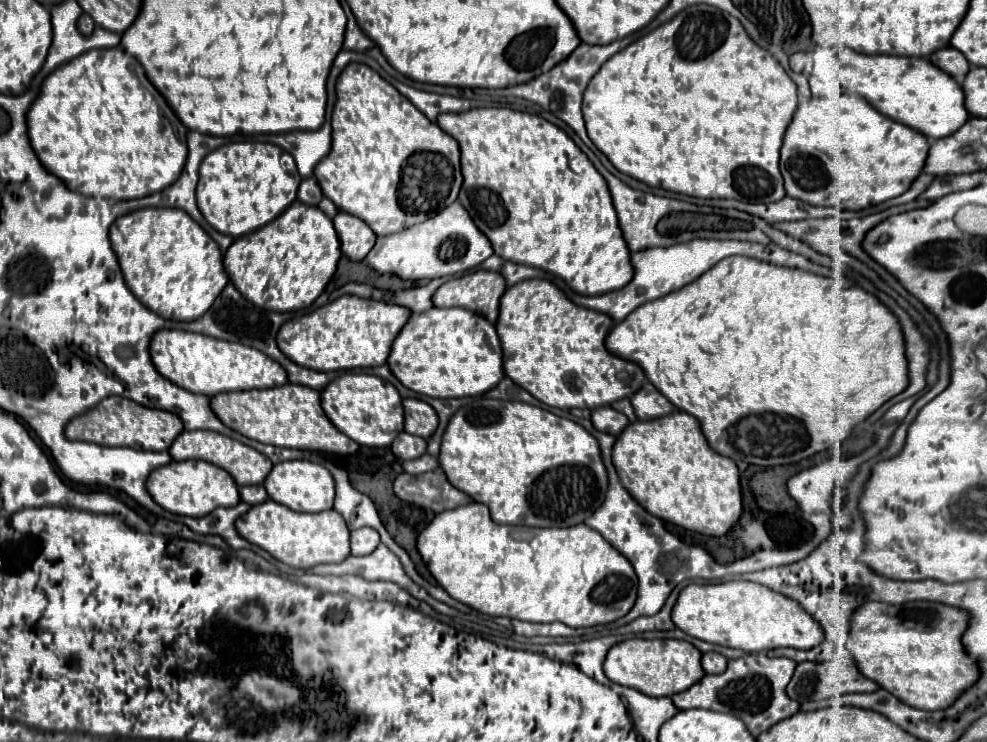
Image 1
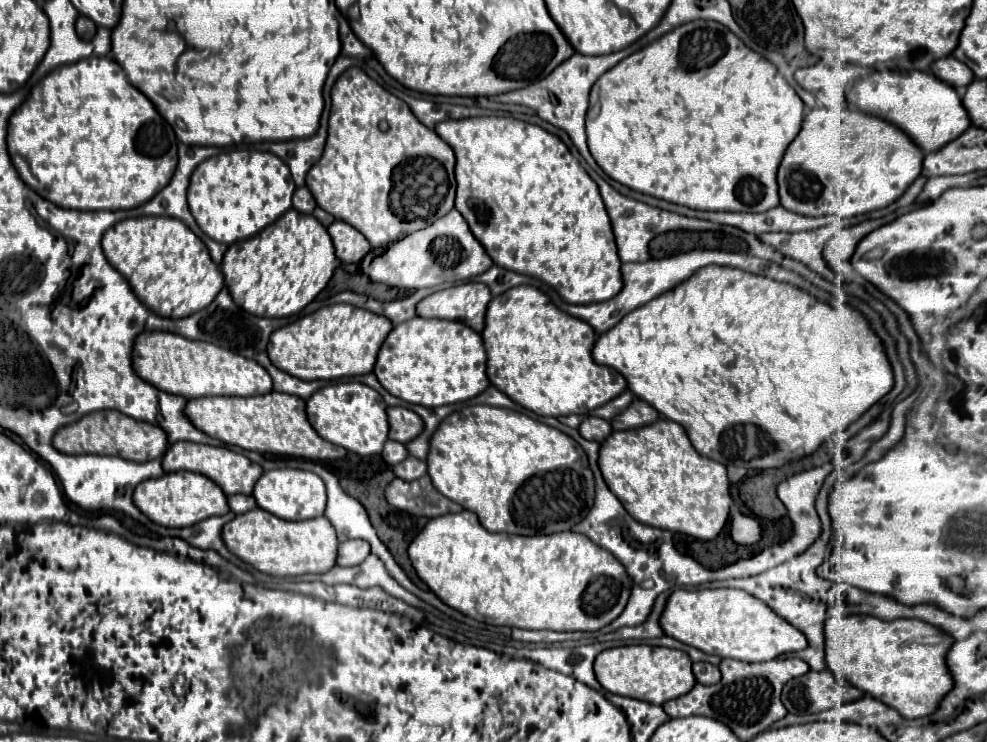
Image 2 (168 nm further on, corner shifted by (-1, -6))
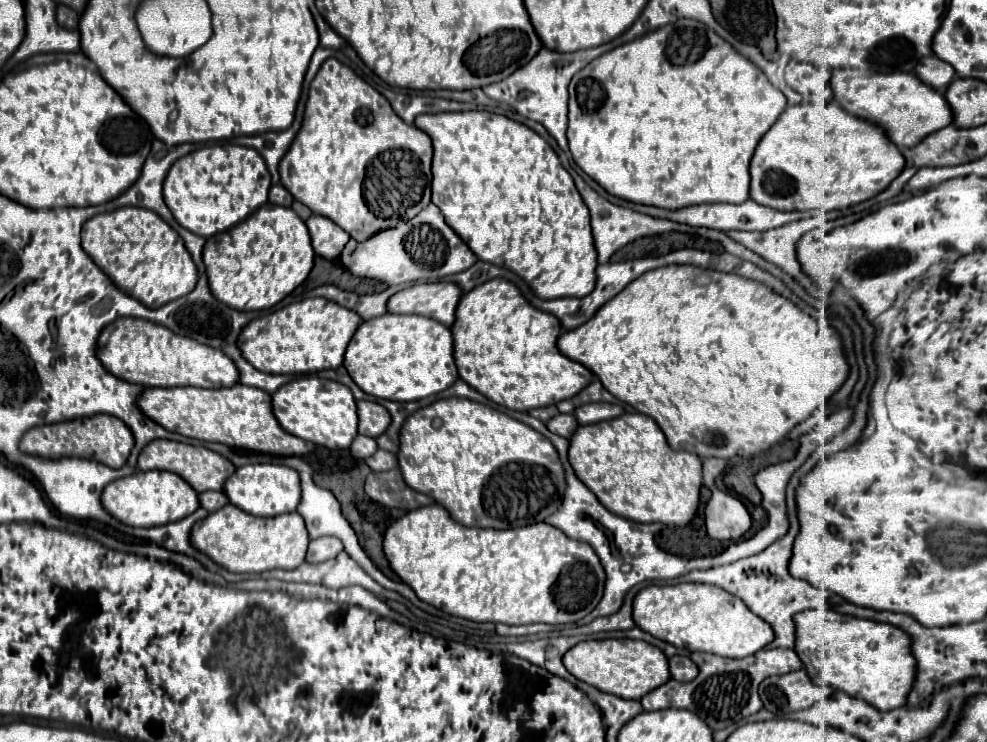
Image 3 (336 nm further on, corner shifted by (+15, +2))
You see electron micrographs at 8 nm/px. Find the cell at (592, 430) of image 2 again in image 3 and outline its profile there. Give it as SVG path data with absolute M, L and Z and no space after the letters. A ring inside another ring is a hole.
M558 414L558 416L550 418L546 422L546 426L552 434L560 434L562 438L570 438L578 424L576 424L576 418L572 418L572 414Z

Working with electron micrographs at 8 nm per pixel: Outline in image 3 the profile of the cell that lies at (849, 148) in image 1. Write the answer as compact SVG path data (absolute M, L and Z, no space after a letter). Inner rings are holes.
M828 102L828 104L822 104L822 106L816 106L816 104L796 104L796 106L788 106L780 118L776 120L776 124L764 134L764 138L760 140L754 156L752 156L752 162L750 162L750 198L754 202L760 202L764 206L772 206L776 210L784 210L784 212L792 212L792 210L824 210L824 212L830 212L830 210L842 210L842 208L848 208L848 206L854 206L854 204L860 204L876 194L880 194L900 172L904 170L904 156L900 154L900 150L888 140L888 136L884 134L884 130L880 130L880 126L868 122L868 120L862 120L862 118L856 118L852 114L848 114L842 106L838 106L836 102Z

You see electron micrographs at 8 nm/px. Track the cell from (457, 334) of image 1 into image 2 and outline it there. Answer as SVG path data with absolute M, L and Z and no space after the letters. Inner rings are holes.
M416 316L394 326L380 348L374 374L390 394L428 408L466 402L490 386L482 336L464 322L440 318Z

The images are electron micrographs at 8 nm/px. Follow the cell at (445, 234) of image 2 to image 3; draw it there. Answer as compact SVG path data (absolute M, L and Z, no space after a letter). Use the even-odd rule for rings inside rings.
M434 204L424 208L412 220L408 220L396 228L382 230L380 234L374 234L372 238L368 238L364 242L357 242L350 238L340 259L345 268L350 270L354 276L374 278L374 280L380 280L386 284L438 280L438 278L444 278L450 274L464 272L476 262L476 256L472 254L472 250L444 222L444 216L440 214L440 210Z

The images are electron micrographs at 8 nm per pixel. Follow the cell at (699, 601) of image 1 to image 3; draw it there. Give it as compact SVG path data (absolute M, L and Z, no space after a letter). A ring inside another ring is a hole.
M652 584L636 594L632 606L632 618L640 630L688 652L700 650L724 658L744 658L762 650L774 638L768 622L746 610L740 598L712 584Z

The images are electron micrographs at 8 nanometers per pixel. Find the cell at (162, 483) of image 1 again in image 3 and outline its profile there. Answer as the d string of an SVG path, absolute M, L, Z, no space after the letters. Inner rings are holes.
M140 472L110 482L100 496L104 510L112 514L118 522L136 528L152 528L168 522L182 520L198 510L198 494L174 472Z

